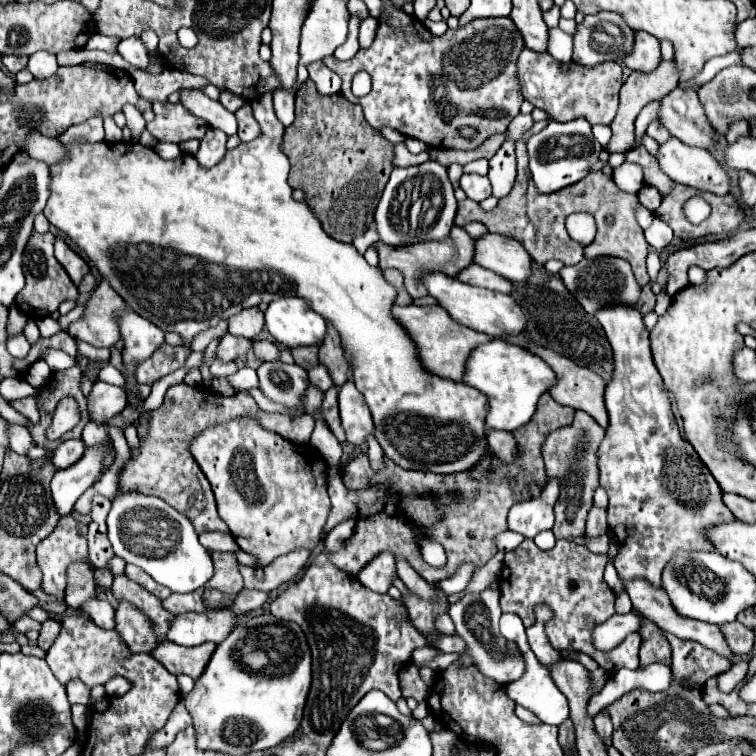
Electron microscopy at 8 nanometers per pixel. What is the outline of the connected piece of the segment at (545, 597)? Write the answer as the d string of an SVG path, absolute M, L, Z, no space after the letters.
M526 538L514 552L508 552L504 556L504 568L498 582L502 592L500 598L502 612L518 614L524 626L528 628L534 624L534 606L538 602L546 602L554 610L554 618L546 624L544 632L556 650L584 652L592 656L608 674L614 674L620 668L636 670L640 646L638 632L628 634L626 640L610 652L600 652L592 644L592 628L614 614L616 596L602 578L606 562L608 562L606 554L594 554L582 544L558 540L552 550L540 550L534 544L534 540Z

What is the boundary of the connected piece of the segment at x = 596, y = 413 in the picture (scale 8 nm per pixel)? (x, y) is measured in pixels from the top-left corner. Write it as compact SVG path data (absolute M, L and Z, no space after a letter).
M528 346L528 350L534 352L534 354L538 354L540 358L544 358L544 360L552 366L552 370L556 372L558 384L550 390L550 394L552 394L552 398L554 398L558 404L570 406L570 408L574 408L574 410L584 410L584 412L588 412L602 428L608 428L608 412L606 412L606 406L604 406L604 388L606 388L606 382L604 382L596 372L592 372L592 370L584 368L584 366L578 366L578 364L574 364L572 360L568 360L566 356L560 356L558 352L548 350L548 348Z

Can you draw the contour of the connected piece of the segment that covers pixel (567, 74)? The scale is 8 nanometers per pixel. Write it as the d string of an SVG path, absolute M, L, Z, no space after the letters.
M528 48L518 58L518 78L524 98L544 110L550 120L570 122L586 118L590 124L610 124L618 108L618 92L622 86L622 68L618 62L604 62L584 68L574 62L558 62L548 52L538 54Z

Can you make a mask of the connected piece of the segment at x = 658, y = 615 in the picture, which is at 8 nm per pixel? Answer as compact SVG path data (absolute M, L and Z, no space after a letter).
M630 580L630 582L624 582L626 584L626 590L628 590L628 596L634 604L636 610L642 612L642 616L646 616L648 620L652 620L654 624L658 624L662 630L666 630L668 634L674 634L676 638L682 638L682 640L692 640L692 642L698 642L710 650L714 650L716 654L724 656L726 660L732 662L734 654L732 650L728 648L726 640L724 640L724 634L720 632L720 626L716 624L704 624L700 620L688 620L684 616L680 616L672 606L670 606L670 600L668 600L668 594L662 590L662 588L654 588L650 582L646 580Z

